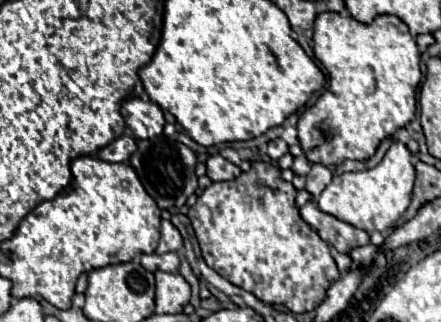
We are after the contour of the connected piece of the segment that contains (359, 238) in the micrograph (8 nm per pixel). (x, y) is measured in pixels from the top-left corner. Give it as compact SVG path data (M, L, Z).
M309 201L301 207L301 217L319 233L323 241L333 245L339 253L349 253L355 247L369 245L369 233L363 229L357 229L345 221L339 221L337 217L331 217L329 213L323 213L315 201Z

